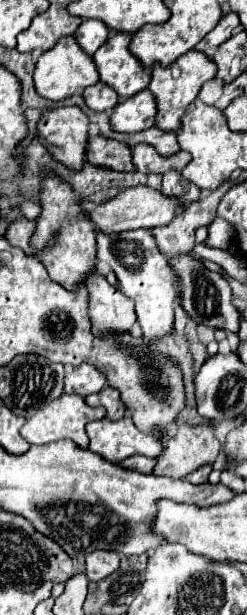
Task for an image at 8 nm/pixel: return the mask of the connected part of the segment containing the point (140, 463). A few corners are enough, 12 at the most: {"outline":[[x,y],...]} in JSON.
{"outline":[[127,458],[119,462],[125,470],[151,474],[155,458]]}

